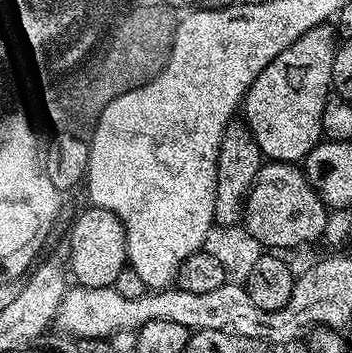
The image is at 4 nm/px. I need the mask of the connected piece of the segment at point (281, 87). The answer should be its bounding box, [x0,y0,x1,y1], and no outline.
[241,23,336,164]

